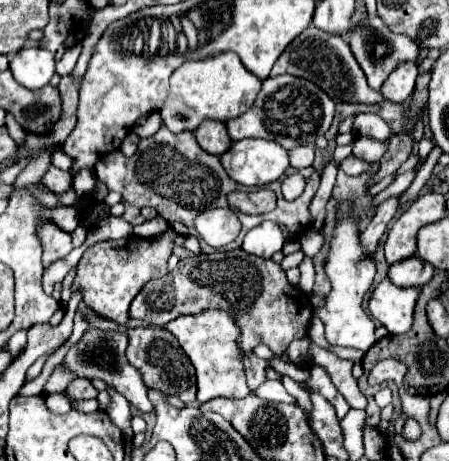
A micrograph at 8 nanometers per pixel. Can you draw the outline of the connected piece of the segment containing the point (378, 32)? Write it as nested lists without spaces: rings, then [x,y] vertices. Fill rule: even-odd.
[[[367,16],[359,26],[349,28],[345,38],[347,38],[347,42],[349,42],[351,50],[353,50],[355,60],[363,68],[371,88],[375,88],[375,90],[379,90],[383,86],[387,76],[401,62],[415,62],[415,64],[419,64],[419,46],[415,42],[411,42],[411,38],[407,38],[407,34],[391,32],[389,26],[379,16]]]

